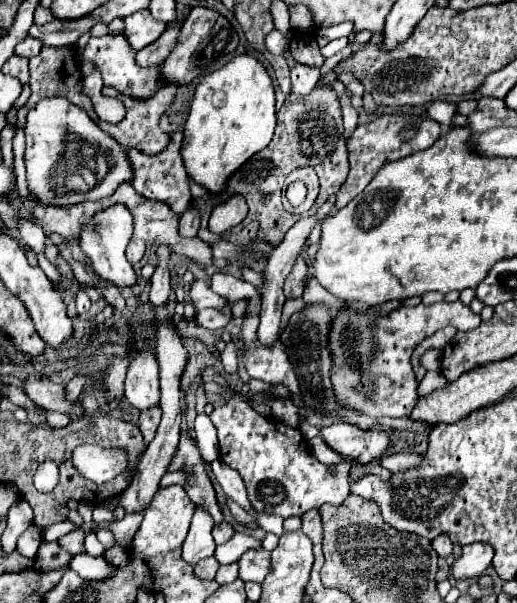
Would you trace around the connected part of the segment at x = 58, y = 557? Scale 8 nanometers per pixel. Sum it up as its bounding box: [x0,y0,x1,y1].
[34,541,70,573]

